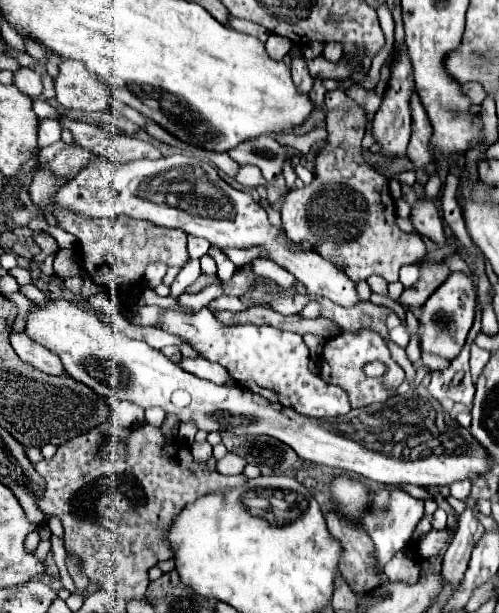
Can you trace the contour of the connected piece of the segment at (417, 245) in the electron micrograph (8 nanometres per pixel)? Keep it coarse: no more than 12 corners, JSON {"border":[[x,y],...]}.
{"border":[[326,92],[328,146],[288,192],[284,232],[354,282],[420,262],[388,180],[360,156],[368,126]]}

